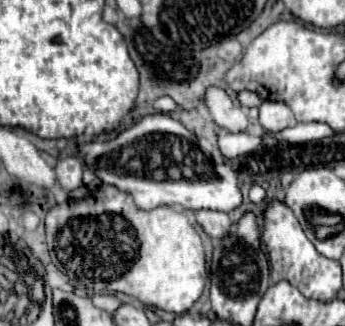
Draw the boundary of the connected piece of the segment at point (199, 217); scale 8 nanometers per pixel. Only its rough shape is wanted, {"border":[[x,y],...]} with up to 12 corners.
{"border":[[201,209],[193,217],[209,237],[223,237],[233,223],[223,211]]}

